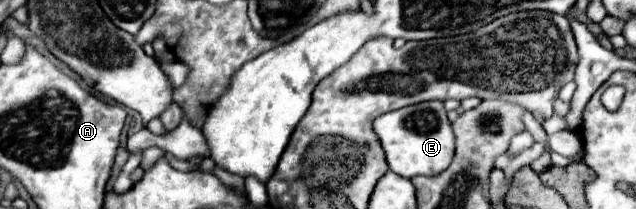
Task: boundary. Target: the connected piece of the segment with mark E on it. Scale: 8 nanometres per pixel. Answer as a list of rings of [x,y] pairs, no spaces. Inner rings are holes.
[[[424,101],[384,113],[374,121],[374,131],[386,151],[390,171],[408,179],[416,175],[438,175],[454,157],[454,133],[442,101]]]

